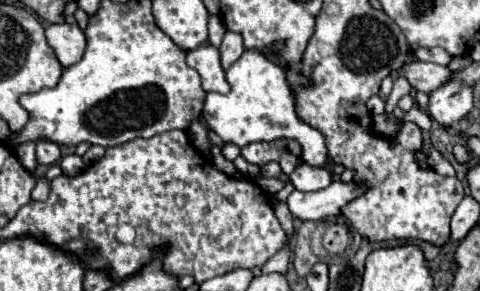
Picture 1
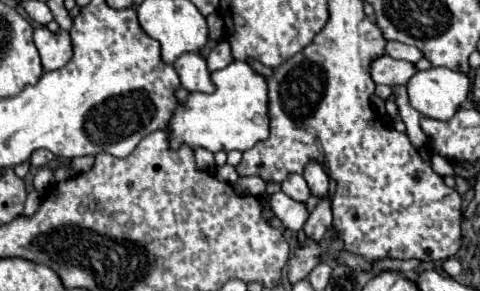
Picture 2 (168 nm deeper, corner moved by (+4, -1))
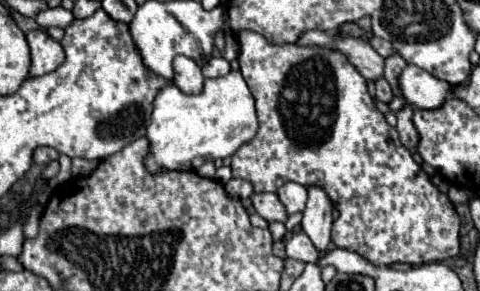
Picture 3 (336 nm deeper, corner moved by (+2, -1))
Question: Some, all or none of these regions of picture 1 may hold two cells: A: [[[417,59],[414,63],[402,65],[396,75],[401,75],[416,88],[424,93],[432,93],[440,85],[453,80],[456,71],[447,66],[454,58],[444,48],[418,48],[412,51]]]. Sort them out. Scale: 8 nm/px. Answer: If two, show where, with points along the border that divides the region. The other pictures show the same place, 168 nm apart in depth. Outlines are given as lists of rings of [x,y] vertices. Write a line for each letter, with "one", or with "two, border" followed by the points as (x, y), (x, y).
A: two, border (417, 61), (431, 61), (446, 65)

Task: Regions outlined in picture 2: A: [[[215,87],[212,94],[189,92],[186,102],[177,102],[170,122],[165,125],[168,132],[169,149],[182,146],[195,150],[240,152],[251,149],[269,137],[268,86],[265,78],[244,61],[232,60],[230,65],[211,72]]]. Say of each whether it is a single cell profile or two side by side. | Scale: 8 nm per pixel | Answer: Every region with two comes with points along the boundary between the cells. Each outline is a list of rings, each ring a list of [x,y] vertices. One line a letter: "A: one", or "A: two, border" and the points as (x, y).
A: one

